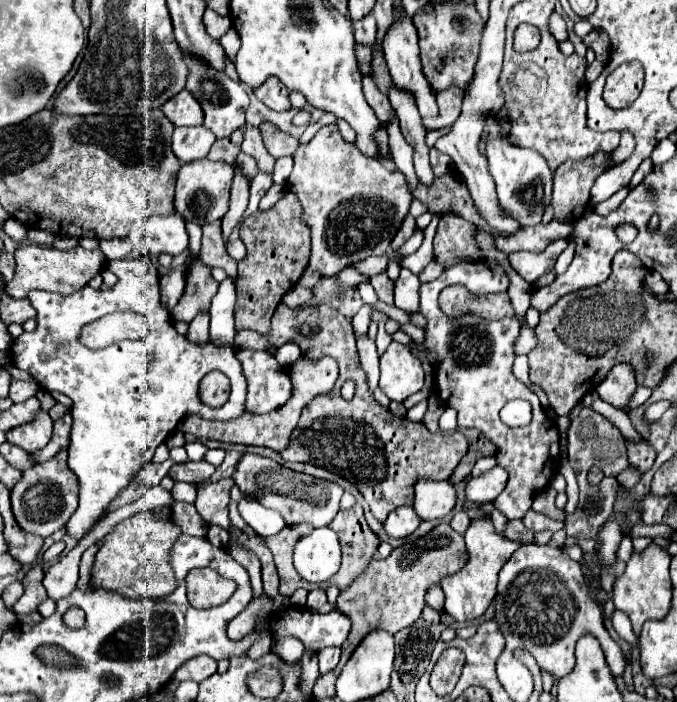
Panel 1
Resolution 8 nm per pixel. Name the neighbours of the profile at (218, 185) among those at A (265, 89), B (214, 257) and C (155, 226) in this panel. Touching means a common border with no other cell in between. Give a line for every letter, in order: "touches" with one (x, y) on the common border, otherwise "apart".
A: apart
B: touches (210, 222)
C: touches (181, 215)

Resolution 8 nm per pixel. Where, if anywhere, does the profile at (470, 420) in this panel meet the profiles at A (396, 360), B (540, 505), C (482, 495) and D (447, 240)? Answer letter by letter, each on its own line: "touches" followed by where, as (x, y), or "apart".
A: touches (413, 353)
B: touches (538, 493)
C: touches (507, 483)
D: touches (453, 264)

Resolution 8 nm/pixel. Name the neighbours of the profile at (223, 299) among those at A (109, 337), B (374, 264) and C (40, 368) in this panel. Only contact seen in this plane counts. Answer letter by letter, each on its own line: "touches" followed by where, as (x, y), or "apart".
A: apart
B: apart
C: touches (220, 345)

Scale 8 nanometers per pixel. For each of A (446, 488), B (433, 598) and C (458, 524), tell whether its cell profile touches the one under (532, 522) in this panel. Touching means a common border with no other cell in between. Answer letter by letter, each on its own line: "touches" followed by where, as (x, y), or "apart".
A: apart
B: apart
C: apart

